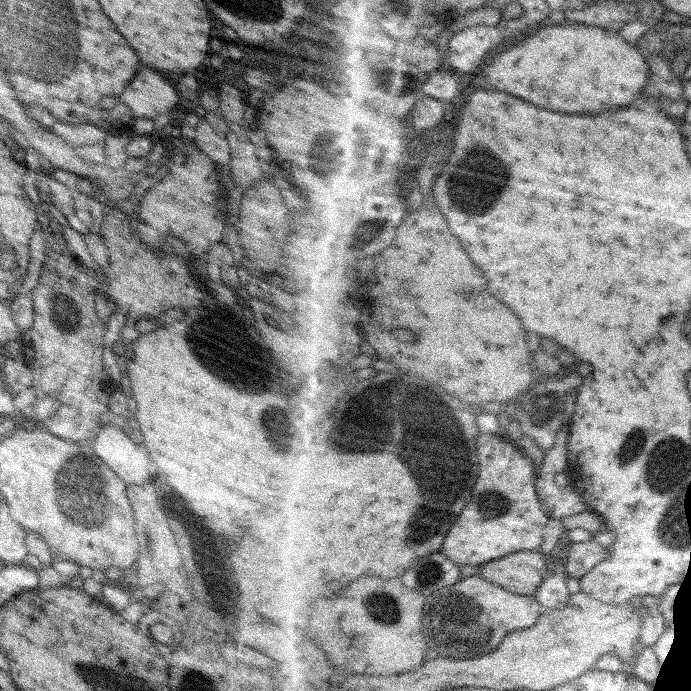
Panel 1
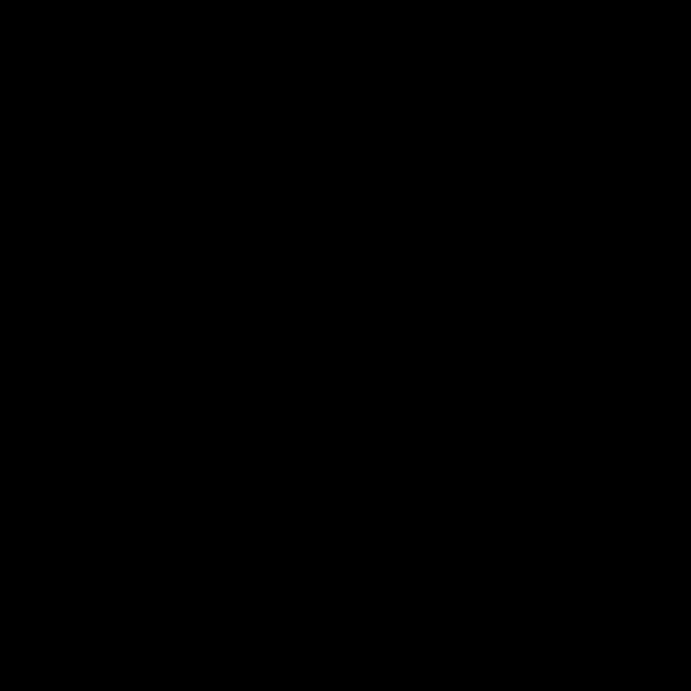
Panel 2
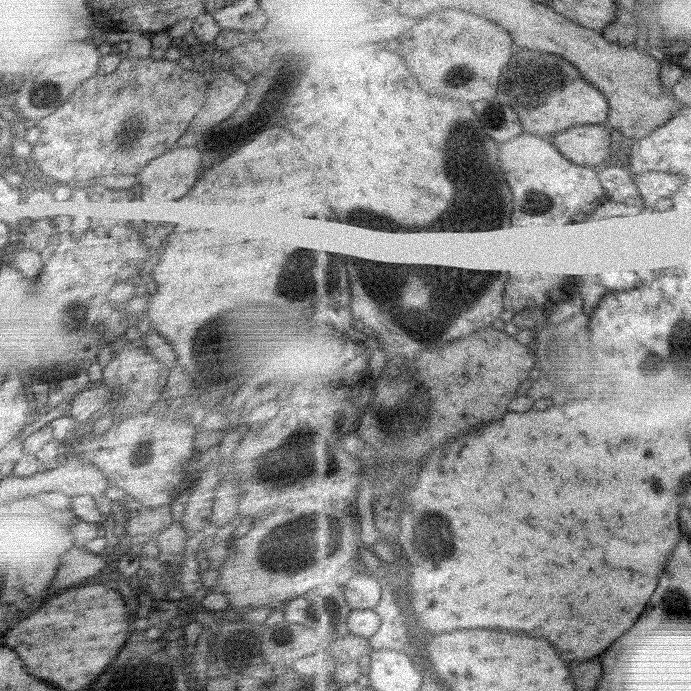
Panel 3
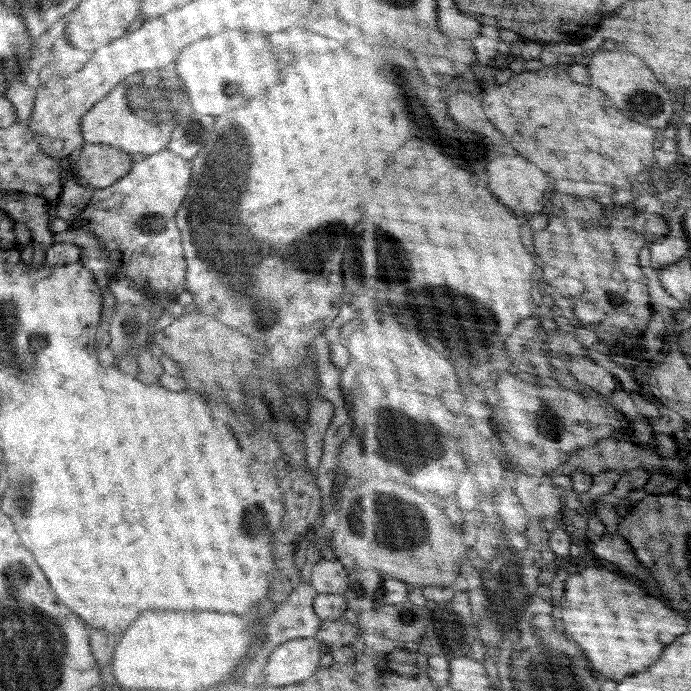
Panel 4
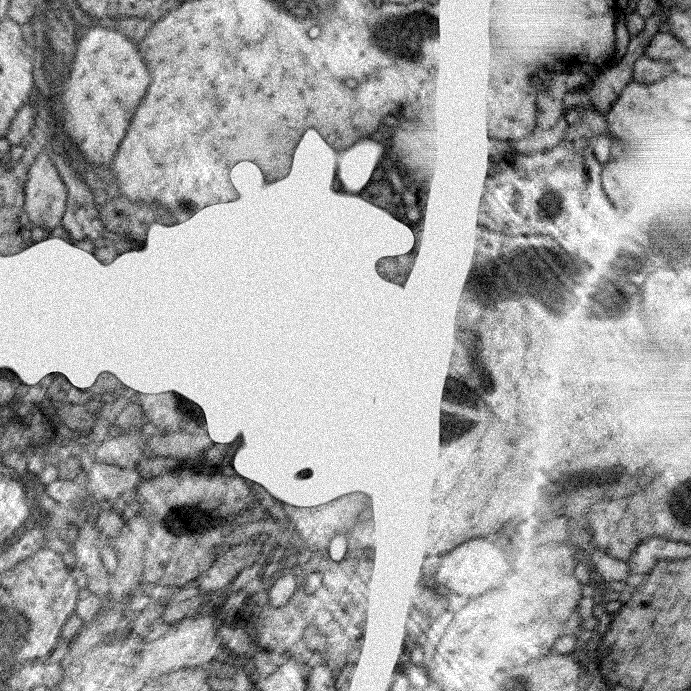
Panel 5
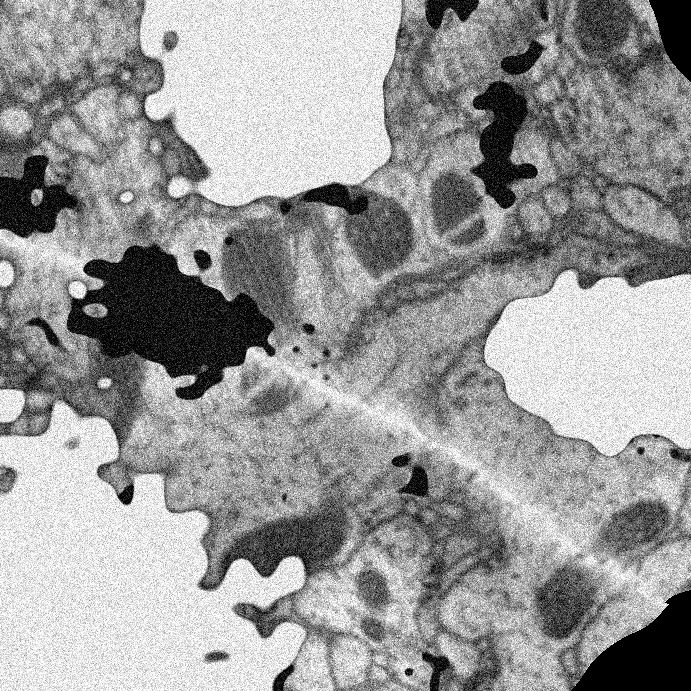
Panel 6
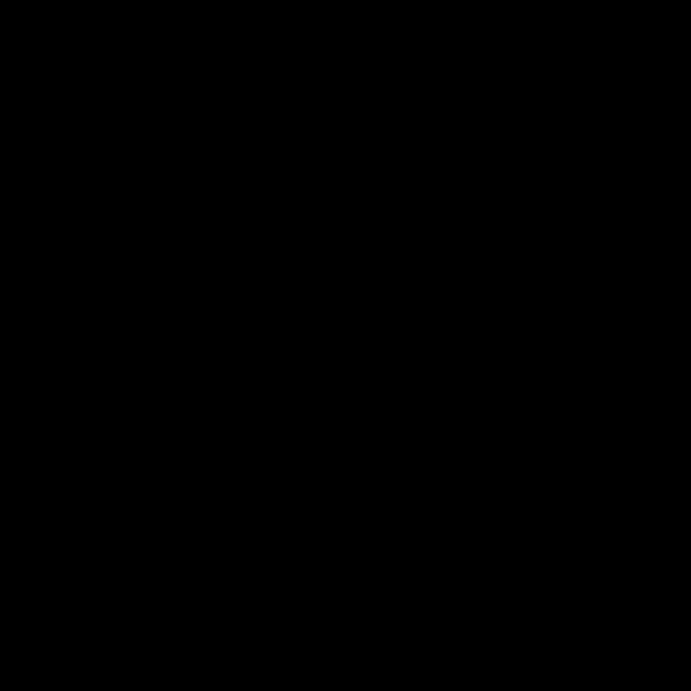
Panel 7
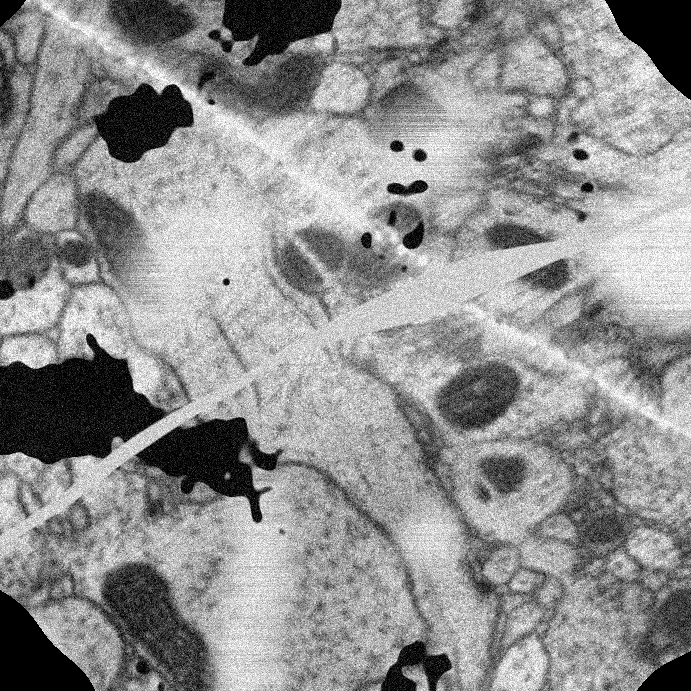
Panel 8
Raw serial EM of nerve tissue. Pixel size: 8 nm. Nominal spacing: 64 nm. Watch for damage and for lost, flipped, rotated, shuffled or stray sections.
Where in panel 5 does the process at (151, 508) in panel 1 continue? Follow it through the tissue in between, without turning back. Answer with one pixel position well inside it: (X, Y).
(556, 532)

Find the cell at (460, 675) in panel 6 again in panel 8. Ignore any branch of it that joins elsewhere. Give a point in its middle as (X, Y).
(53, 488)

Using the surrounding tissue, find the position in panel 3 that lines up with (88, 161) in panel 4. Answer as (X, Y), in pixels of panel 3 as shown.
(602, 140)

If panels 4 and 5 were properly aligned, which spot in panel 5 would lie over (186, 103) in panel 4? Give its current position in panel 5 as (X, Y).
(659, 266)

